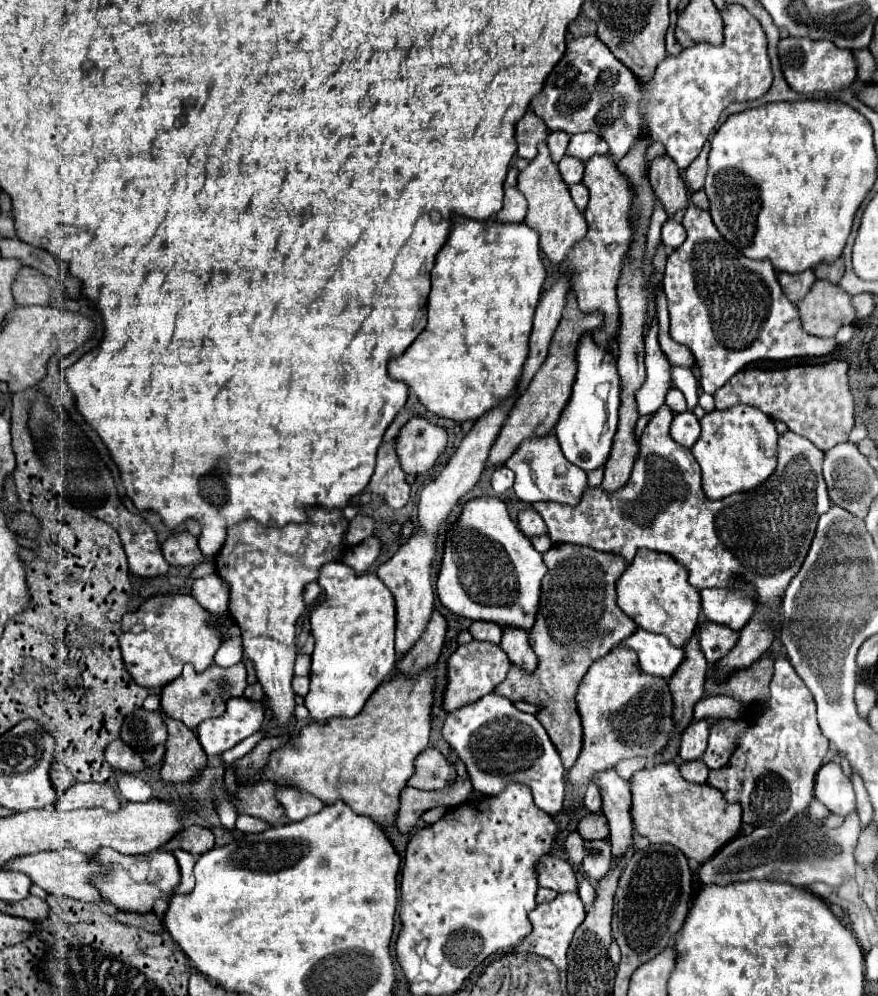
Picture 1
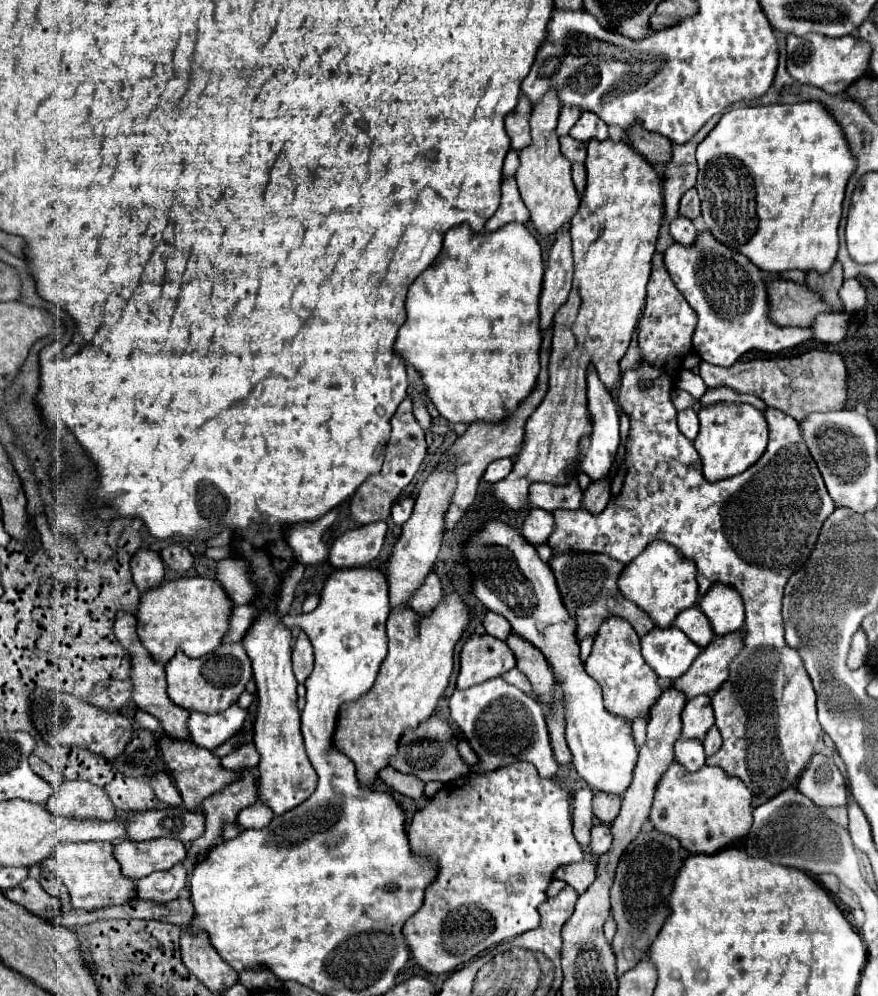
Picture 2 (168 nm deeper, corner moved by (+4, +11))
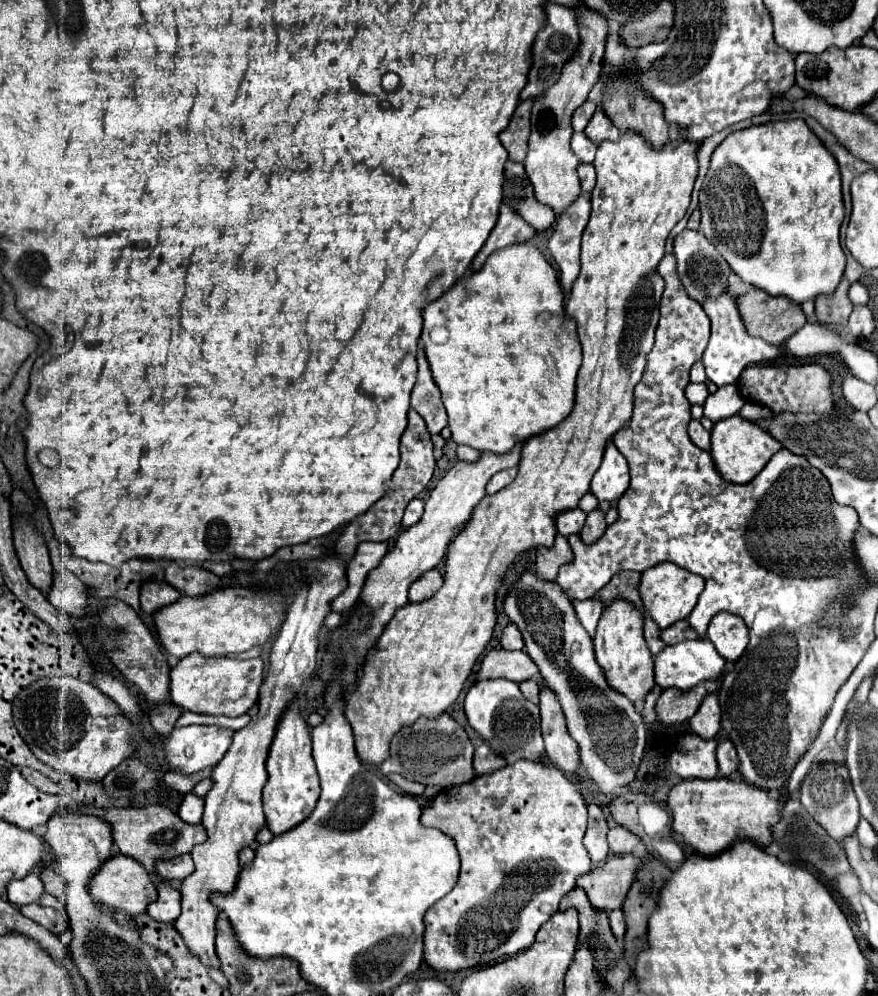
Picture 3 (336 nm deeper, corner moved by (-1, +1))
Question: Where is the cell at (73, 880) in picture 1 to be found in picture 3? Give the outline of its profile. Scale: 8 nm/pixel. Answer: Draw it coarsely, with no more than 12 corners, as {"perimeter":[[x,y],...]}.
{"perimeter":[[123,854],[101,864],[87,892],[101,912],[145,912],[157,898],[147,870]]}

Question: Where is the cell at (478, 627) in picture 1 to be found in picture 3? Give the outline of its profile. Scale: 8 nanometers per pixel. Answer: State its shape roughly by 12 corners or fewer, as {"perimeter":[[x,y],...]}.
{"perimeter":[[515,624],[503,628],[499,642],[505,650],[521,650],[523,638]]}

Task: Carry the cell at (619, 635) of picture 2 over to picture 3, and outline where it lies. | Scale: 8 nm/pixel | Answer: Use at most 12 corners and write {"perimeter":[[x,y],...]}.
{"perimeter":[[627,600],[599,618],[607,684],[641,706],[653,690],[643,616]]}

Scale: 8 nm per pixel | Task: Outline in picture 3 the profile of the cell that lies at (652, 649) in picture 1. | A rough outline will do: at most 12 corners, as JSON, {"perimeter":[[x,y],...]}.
{"perimeter":[[711,640],[665,646],[655,682],[687,690],[725,670]]}

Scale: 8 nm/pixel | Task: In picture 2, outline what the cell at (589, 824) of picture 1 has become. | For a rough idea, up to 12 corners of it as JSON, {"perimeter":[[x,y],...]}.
{"perimeter":[[594,794],[594,814],[610,824],[622,806],[618,794]]}

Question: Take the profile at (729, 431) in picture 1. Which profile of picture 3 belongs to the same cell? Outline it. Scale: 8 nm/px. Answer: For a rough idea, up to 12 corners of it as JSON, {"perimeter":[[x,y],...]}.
{"perimeter":[[731,416],[711,430],[711,456],[731,484],[751,482],[781,448]]}

